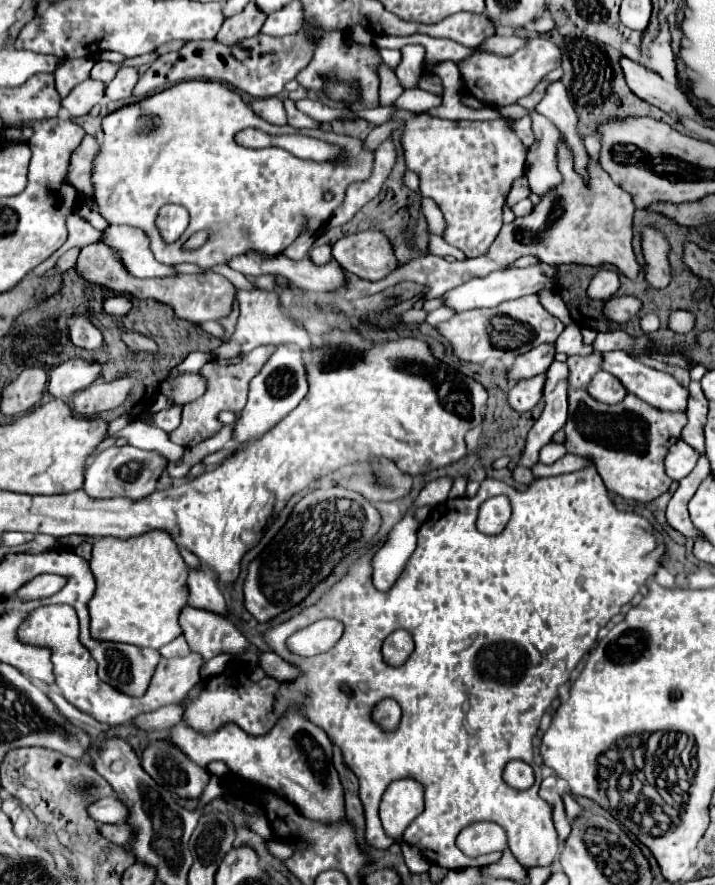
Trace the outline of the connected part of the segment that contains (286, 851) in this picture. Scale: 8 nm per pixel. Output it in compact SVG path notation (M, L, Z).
M269 839L269 841L267 841L267 849L271 851L271 855L273 855L275 859L281 859L281 861L291 857L294 852L291 845L283 841L277 841L277 839Z

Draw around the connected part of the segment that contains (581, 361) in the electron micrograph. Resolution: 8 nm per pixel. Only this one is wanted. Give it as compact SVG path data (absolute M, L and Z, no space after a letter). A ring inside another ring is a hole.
M589 353L589 355L571 355L567 359L569 365L569 385L571 389L583 389L583 385L587 385L593 375L601 369L603 365L603 355L601 353Z

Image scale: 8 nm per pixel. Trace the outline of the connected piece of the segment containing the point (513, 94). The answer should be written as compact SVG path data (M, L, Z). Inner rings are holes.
M545 37L529 39L527 47L519 49L511 57L497 57L491 53L475 53L473 57L459 63L465 91L477 97L483 105L511 105L521 97L527 97L541 79L561 65L561 49Z

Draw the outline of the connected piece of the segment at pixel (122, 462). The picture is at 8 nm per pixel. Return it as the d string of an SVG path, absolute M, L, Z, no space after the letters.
M131 445L123 447L109 447L97 455L93 465L85 471L83 491L93 499L111 499L111 497L131 497L131 499L143 499L151 495L157 489L157 479L167 467L167 459L159 453L143 451Z

